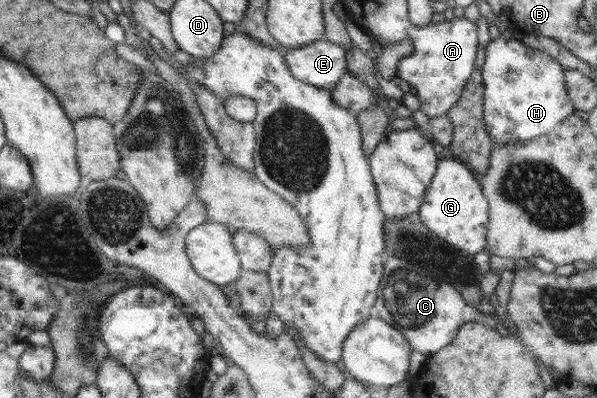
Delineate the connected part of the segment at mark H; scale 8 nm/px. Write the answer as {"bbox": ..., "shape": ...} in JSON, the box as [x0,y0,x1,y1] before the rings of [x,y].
{"bbox":[481,34,574,147],"shape":[[[502,34],[489,40],[484,55],[481,71],[485,107],[482,118],[493,147],[545,135],[574,113],[561,77],[563,69],[545,52]]]}

